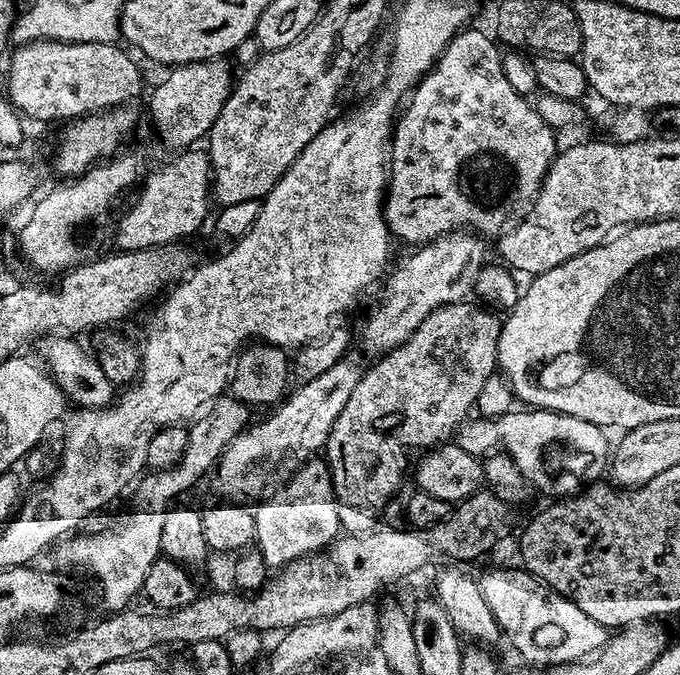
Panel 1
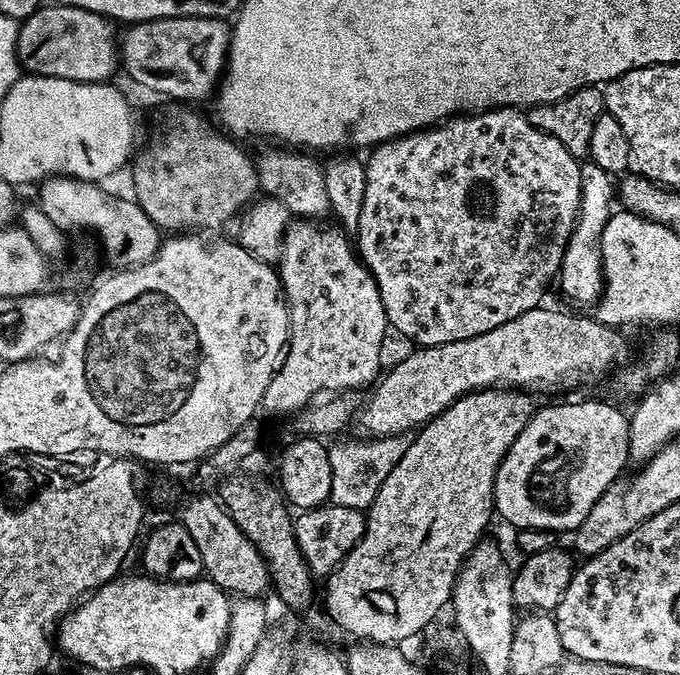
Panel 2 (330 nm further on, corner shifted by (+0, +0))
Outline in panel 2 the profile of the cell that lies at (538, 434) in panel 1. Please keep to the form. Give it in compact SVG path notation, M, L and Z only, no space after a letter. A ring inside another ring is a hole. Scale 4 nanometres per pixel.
M580 400L577 404L552 404L549 408L533 411L530 422L522 430L522 434L518 434L518 438L514 438L514 442L510 446L510 450L504 455L504 461L498 466L496 471L496 485L492 491L494 497L494 508L508 524L513 524L516 530L535 530L541 528L547 532L557 534L571 533L572 529L577 528L579 524L586 518L586 514L590 514L590 506L594 506L594 502L598 502L598 498L602 498L604 491L610 485L617 483L621 479L620 471L623 470L624 464L629 463L628 459L628 422L629 417L624 416L612 404L603 404L600 400Z

